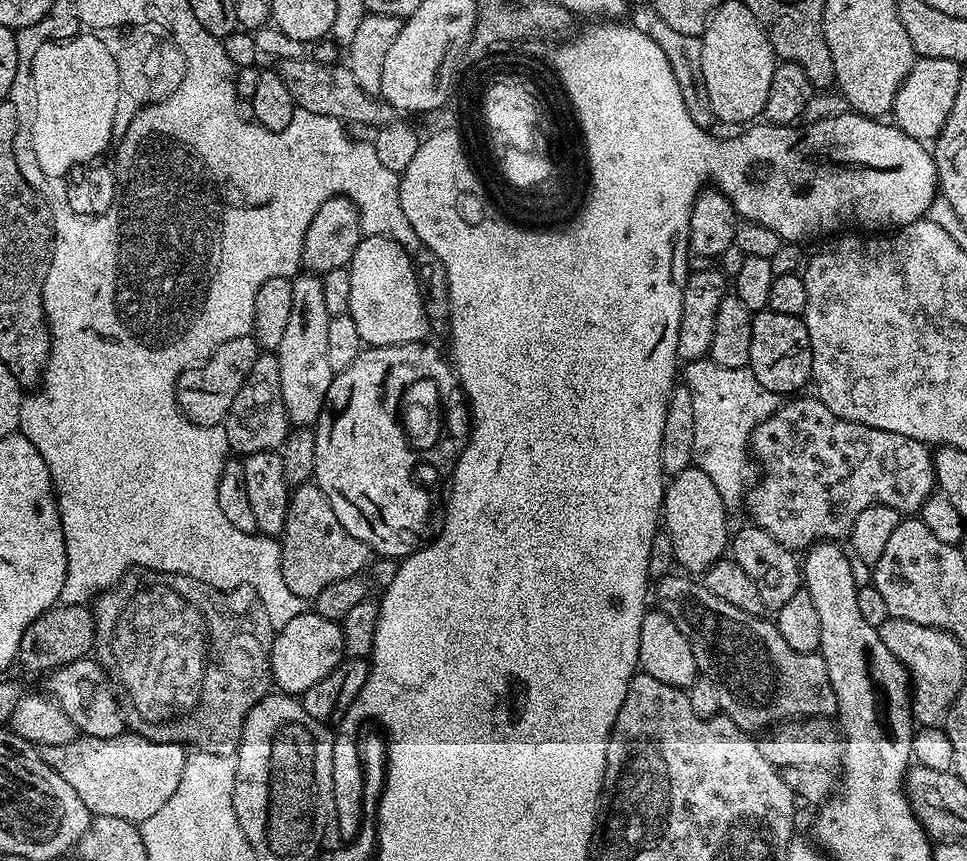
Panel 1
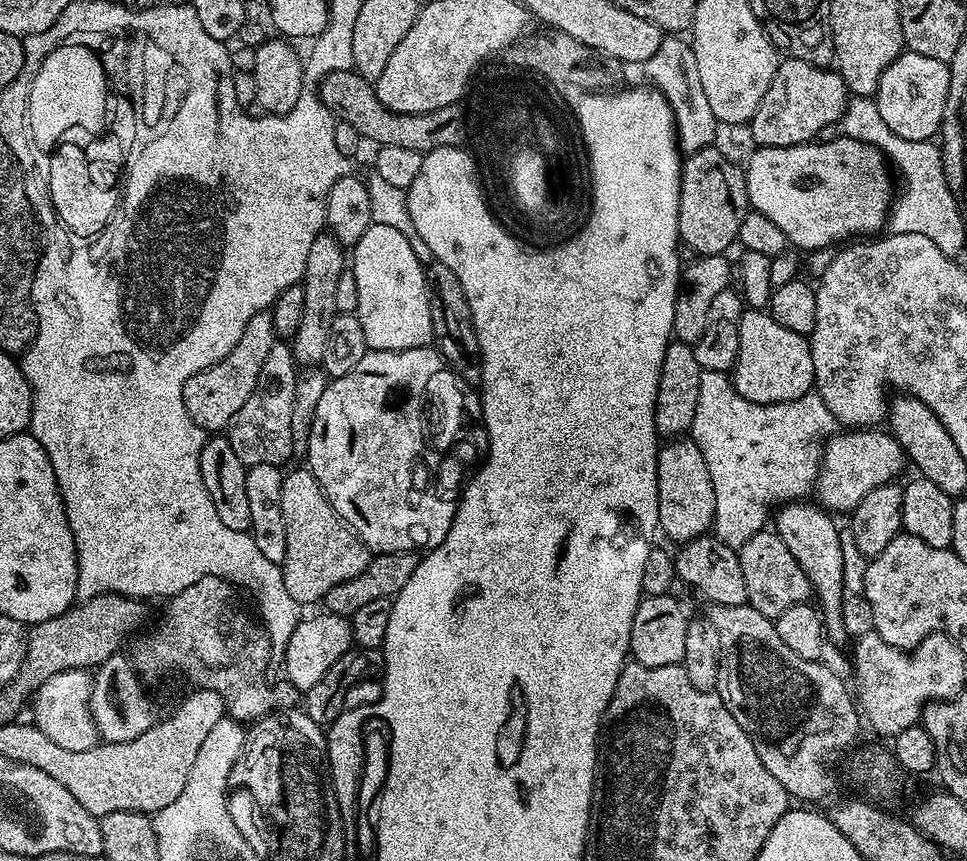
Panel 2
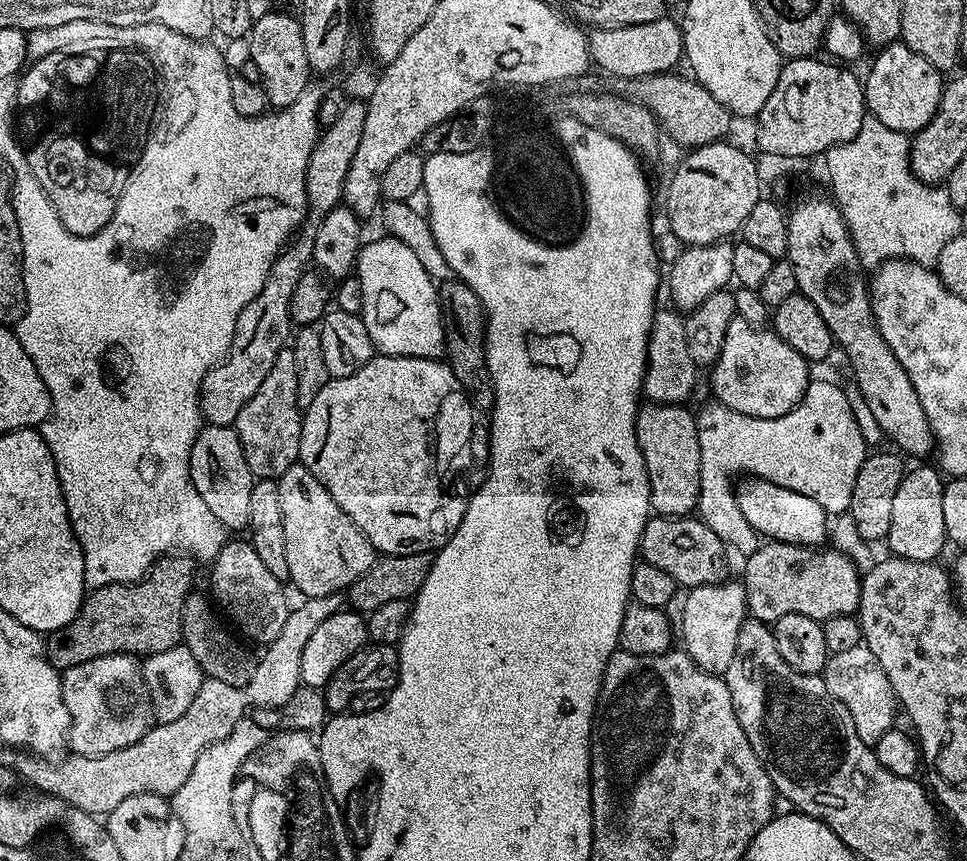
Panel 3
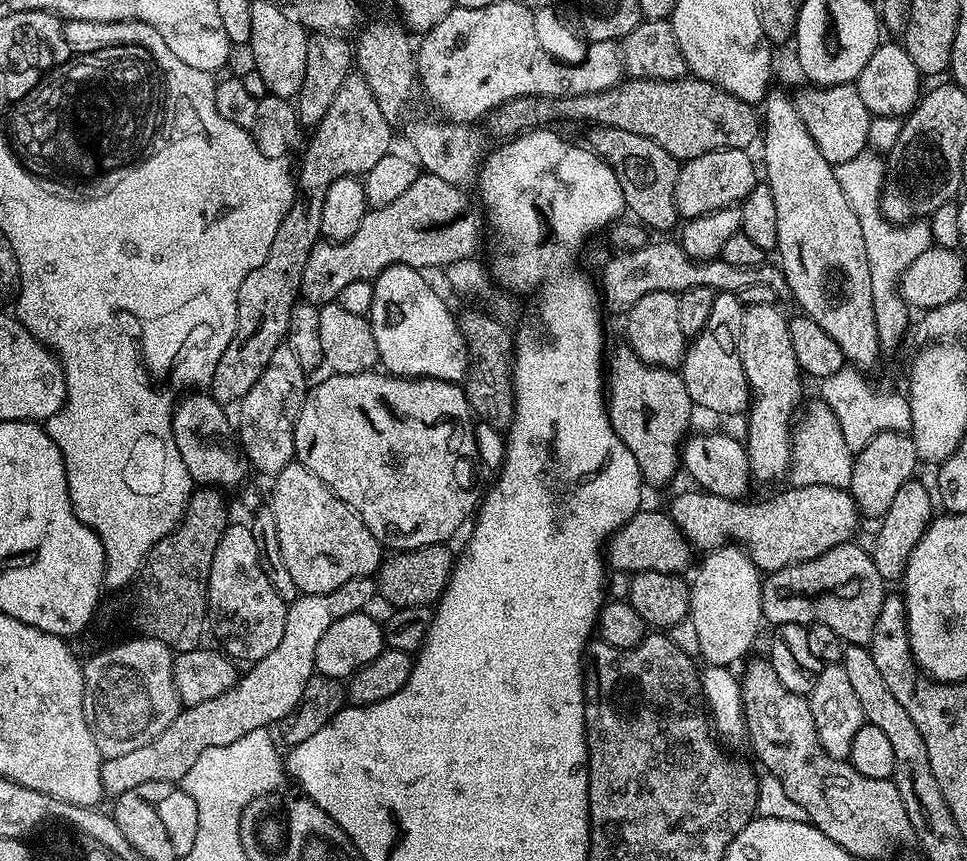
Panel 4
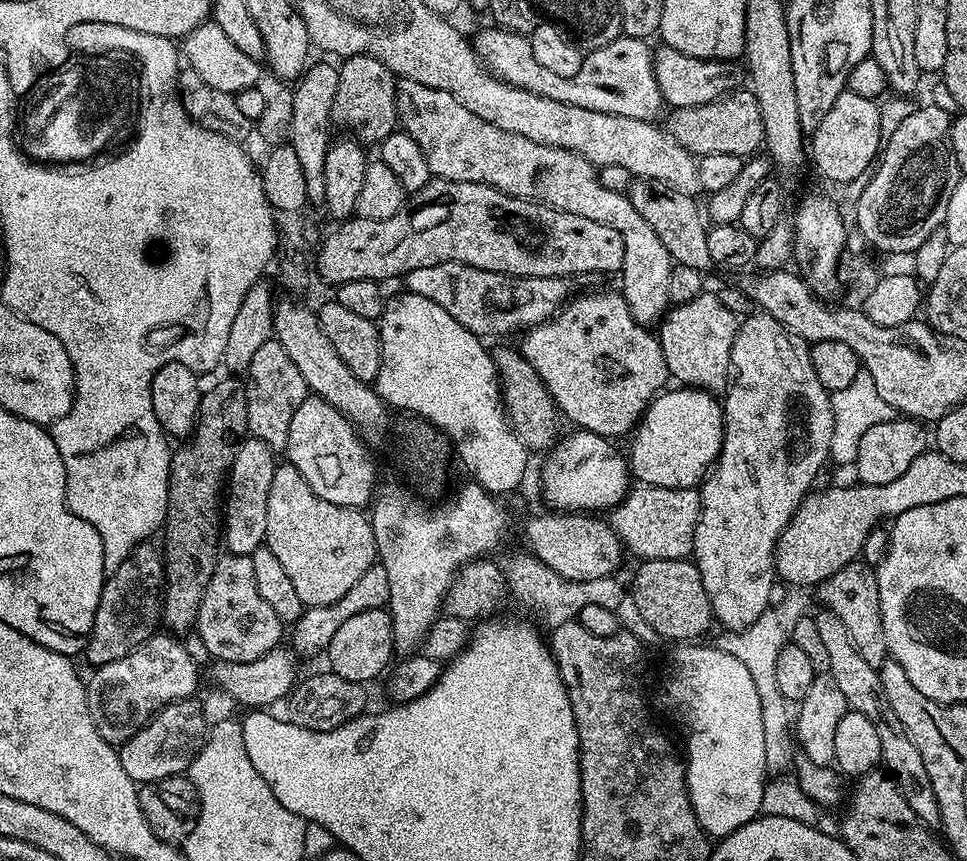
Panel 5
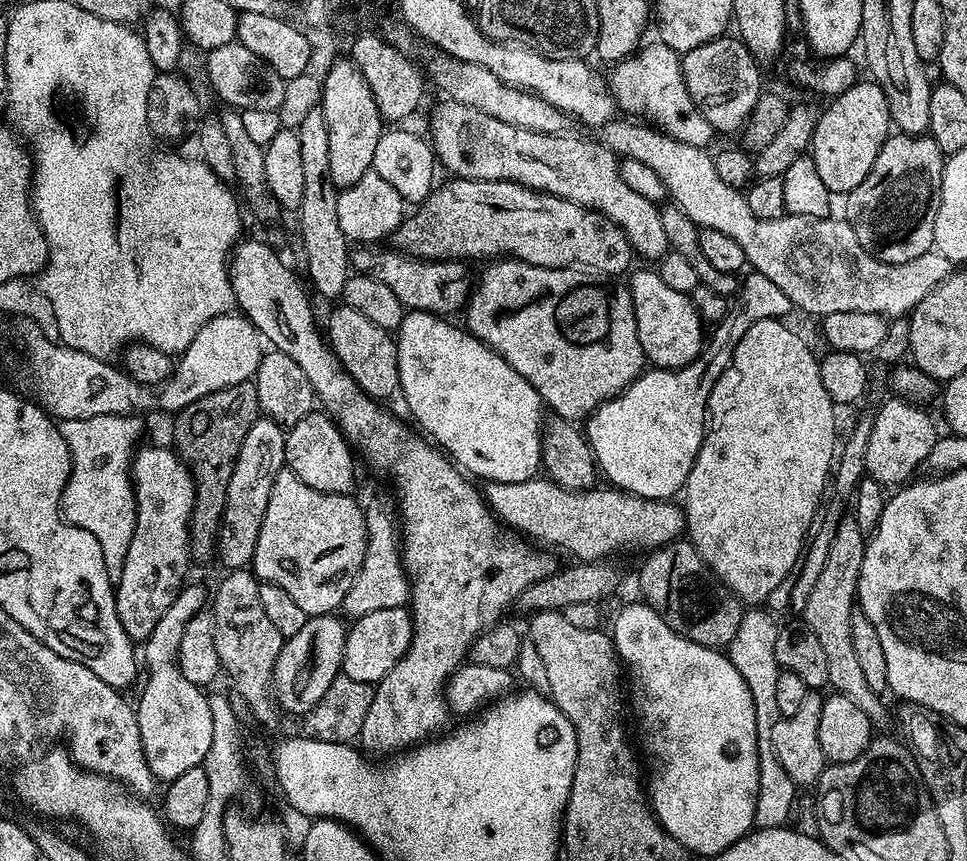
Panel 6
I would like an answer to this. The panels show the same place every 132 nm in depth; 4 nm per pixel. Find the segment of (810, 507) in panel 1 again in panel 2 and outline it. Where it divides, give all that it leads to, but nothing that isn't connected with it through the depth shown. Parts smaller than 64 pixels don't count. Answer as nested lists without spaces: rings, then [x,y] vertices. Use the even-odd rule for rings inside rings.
[[[852,430],[841,438],[832,448],[829,447],[822,458],[822,488],[824,484],[825,509],[833,513],[851,513],[852,509],[870,494],[870,490],[882,484],[891,483],[896,475],[906,468],[906,457],[900,443],[887,431],[880,430]]]

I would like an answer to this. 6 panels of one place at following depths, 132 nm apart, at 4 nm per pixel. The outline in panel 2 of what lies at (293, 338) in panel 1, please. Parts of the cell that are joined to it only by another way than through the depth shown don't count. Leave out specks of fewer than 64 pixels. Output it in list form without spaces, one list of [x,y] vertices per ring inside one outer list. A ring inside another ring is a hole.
[[[321,231],[320,235],[314,238],[314,242],[310,246],[310,254],[306,258],[306,270],[302,281],[304,317],[302,318],[302,326],[298,326],[296,335],[291,341],[292,350],[296,353],[297,361],[301,365],[314,366],[324,359],[328,327],[332,317],[337,315],[338,278],[342,278],[344,271],[346,271],[345,245],[331,231]]]

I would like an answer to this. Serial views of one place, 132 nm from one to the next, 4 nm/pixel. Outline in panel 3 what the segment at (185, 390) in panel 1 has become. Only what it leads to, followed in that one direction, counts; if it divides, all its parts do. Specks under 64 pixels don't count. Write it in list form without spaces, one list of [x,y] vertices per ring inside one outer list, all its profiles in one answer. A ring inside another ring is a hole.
[[[311,239],[295,240],[277,256],[268,271],[262,290],[244,307],[242,314],[238,314],[236,333],[227,356],[206,374],[202,382],[200,415],[208,424],[235,425],[238,414],[242,414],[242,406],[246,406],[246,402],[254,398],[254,390],[258,390],[258,386],[262,386],[263,380],[266,379],[266,374],[270,374],[274,358],[278,358],[280,351],[289,343],[290,329],[293,327],[290,294],[294,294],[298,278],[312,260]]]

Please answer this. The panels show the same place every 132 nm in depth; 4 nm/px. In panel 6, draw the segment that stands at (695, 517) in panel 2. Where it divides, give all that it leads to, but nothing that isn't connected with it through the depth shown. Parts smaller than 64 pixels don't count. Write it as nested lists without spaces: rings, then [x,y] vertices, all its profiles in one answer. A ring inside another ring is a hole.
[[[496,258],[484,266],[480,282],[477,286],[475,283],[466,305],[466,331],[518,370],[555,415],[573,422],[583,421],[601,404],[625,392],[645,371],[627,283],[583,268],[543,268],[511,258]]]

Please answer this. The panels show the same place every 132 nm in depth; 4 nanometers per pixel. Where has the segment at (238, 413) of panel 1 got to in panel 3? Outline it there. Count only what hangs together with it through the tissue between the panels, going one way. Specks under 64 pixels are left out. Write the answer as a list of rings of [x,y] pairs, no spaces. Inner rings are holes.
[[[286,346],[274,358],[274,366],[270,366],[270,374],[266,374],[262,386],[254,390],[254,398],[242,406],[242,414],[238,414],[235,425],[238,438],[242,442],[242,450],[246,454],[246,466],[250,466],[256,480],[279,481],[280,475],[291,464],[300,458],[300,435],[302,434],[302,406],[298,402],[298,373],[294,366],[294,354],[291,347]]]

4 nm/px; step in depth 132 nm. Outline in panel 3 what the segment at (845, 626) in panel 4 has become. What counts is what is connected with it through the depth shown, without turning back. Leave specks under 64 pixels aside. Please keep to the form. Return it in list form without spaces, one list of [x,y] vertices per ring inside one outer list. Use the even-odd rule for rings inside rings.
[[[779,542],[761,543],[756,551],[743,561],[742,583],[746,590],[751,619],[774,622],[782,618],[782,614],[806,614],[806,618],[823,622],[835,616],[853,615],[860,606],[861,569],[856,569],[856,564],[850,557],[828,547]]]

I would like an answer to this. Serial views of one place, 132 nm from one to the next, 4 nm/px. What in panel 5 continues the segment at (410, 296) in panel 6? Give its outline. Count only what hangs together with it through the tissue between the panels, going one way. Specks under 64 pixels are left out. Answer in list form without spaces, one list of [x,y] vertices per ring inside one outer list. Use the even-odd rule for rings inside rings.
[[[442,262],[438,266],[410,270],[403,277],[402,284],[407,291],[422,294],[422,298],[430,298],[430,302],[442,306],[450,318],[462,322],[466,330],[481,338],[504,336],[507,332],[520,334],[553,319],[568,304],[574,292],[574,280],[570,276],[507,276],[458,262]]]

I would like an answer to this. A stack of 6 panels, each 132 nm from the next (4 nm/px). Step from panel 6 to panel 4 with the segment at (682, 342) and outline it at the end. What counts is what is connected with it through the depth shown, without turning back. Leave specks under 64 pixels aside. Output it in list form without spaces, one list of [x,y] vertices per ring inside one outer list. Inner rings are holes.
[[[718,292],[714,298],[714,310],[710,310],[710,318],[706,320],[706,326],[697,336],[691,337],[684,354],[682,375],[686,382],[686,390],[690,394],[693,405],[697,409],[705,408],[708,412],[717,412],[720,416],[736,416],[747,413],[750,407],[750,389],[748,379],[744,373],[744,367],[740,361],[740,353],[737,345],[740,336],[744,332],[742,318],[744,317],[745,304],[740,301],[739,295],[734,292]]]

